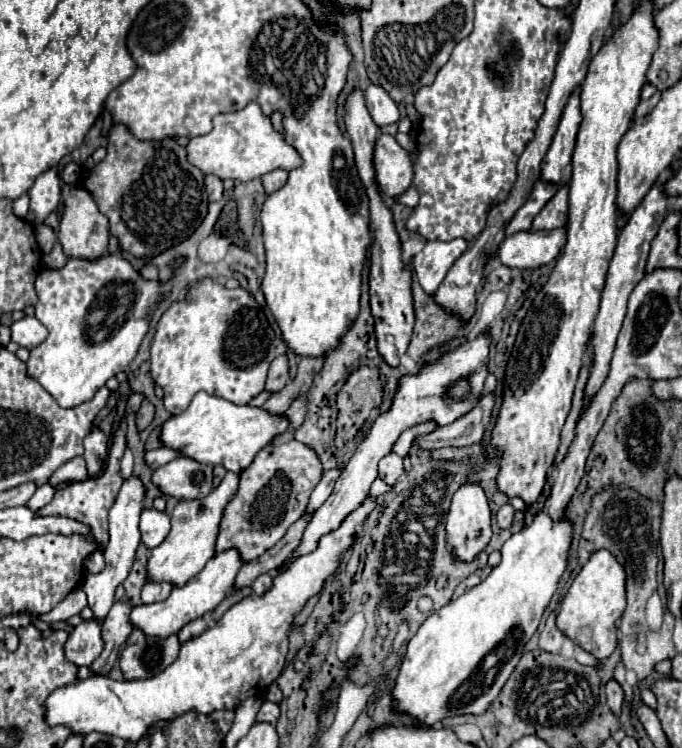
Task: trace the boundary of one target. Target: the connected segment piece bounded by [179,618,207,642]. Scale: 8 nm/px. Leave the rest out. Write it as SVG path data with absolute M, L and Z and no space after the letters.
M197 618L197 620L193 620L193 622L185 624L185 626L179 630L179 640L181 640L181 642L185 642L185 640L189 640L189 638L193 638L193 636L201 634L205 628L207 628L205 620L203 620L203 618Z

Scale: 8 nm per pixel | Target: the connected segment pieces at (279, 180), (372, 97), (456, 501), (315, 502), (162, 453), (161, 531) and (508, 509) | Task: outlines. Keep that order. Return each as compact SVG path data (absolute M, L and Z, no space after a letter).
M273 170L273 172L265 174L261 180L263 180L263 186L265 186L265 192L271 194L271 192L279 190L287 182L287 172L285 170Z
M369 84L369 88L365 90L365 102L367 102L367 110L369 110L373 122L379 128L383 128L387 124L395 124L399 120L397 104L389 98L389 94L381 86Z
M467 482L453 494L451 508L447 512L447 534L449 544L453 546L453 552L461 560L473 560L491 540L491 512L487 504L487 496L479 482Z
M339 466L337 470L327 470L327 472L323 474L321 482L315 486L315 490L313 490L313 494L311 494L311 500L309 500L307 512L315 512L315 510L317 510L317 508L329 498L331 490L333 490L333 486L335 486L339 474L341 474L341 470L343 470L343 468Z
M165 446L165 448L157 448L157 450L147 452L147 454L145 454L145 460L147 460L147 464L151 464L153 468L159 468L159 466L175 460L177 456L181 456L179 450L169 450L169 448Z
M147 508L141 514L139 530L141 530L141 542L147 548L155 548L155 546L159 546L167 538L167 534L171 530L169 516L165 512L155 510L155 508Z
M505 504L505 506L497 512L497 524L499 524L499 528L511 528L511 524L513 524L513 514L515 514L513 506L511 506L511 504Z

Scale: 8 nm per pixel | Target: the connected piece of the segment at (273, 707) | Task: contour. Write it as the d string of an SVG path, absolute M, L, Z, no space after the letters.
M263 702L259 714L257 714L257 722L269 722L275 724L279 718L279 706L273 702Z

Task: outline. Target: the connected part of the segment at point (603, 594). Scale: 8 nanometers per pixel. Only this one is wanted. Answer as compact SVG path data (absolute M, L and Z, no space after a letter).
M607 550L595 552L589 562L581 568L577 578L561 602L557 614L557 628L571 638L577 646L591 652L595 658L607 658L617 646L615 620L625 610L625 570Z

